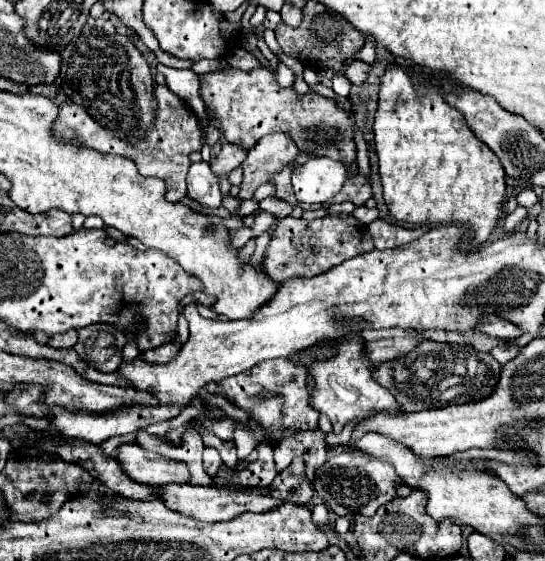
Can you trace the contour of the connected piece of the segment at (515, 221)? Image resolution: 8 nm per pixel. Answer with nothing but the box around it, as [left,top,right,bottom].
[506,206,526,232]

